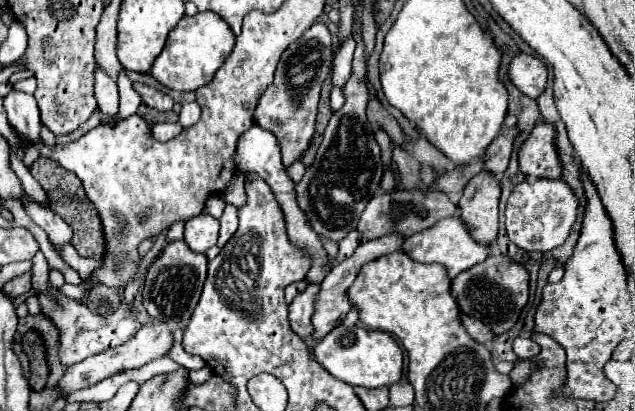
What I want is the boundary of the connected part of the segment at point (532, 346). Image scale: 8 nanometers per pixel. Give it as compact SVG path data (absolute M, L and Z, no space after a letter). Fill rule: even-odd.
M518 337L514 339L514 353L520 357L520 359L532 359L534 355L540 353L540 347L532 341L532 339L526 339L526 337Z

